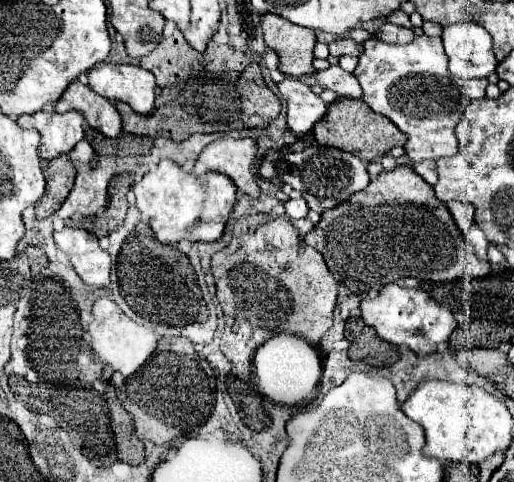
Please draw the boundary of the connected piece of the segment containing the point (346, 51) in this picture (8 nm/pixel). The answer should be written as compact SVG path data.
M340 37L334 43L330 43L330 55L334 57L342 57L342 55L360 57L360 53L362 53L362 43L352 41L350 37Z

